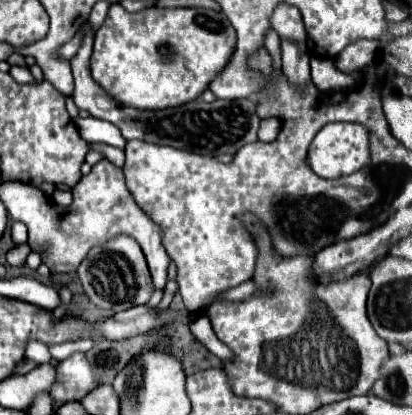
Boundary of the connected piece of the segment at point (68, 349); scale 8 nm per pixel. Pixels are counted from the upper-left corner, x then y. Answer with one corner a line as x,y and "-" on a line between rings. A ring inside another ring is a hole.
77,340
65,342
63,344
53,345
49,347
50,354
58,361
64,360
75,352
87,352
95,346
95,340

